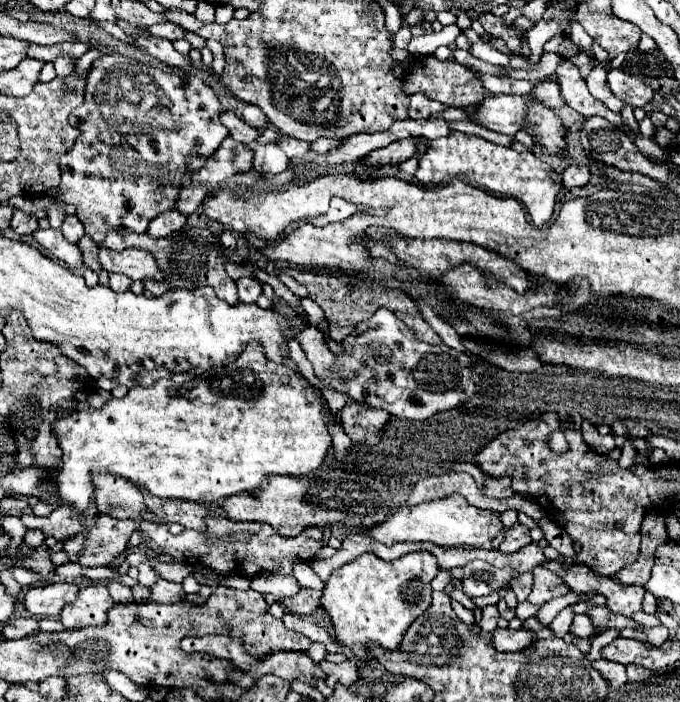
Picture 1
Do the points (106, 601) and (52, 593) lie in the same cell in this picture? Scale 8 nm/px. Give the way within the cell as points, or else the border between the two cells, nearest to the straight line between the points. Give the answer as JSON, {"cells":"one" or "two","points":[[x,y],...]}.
{"cells":"two","points":[[58,618],[59,614],[61,613],[61,610],[66,605],[69,605],[71,602],[74,602],[74,599],[77,597],[81,585]]}

